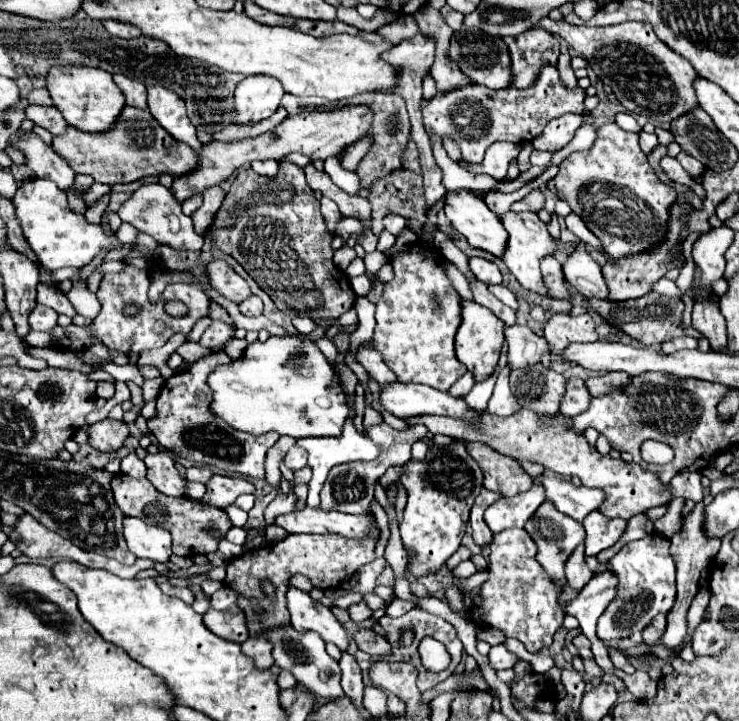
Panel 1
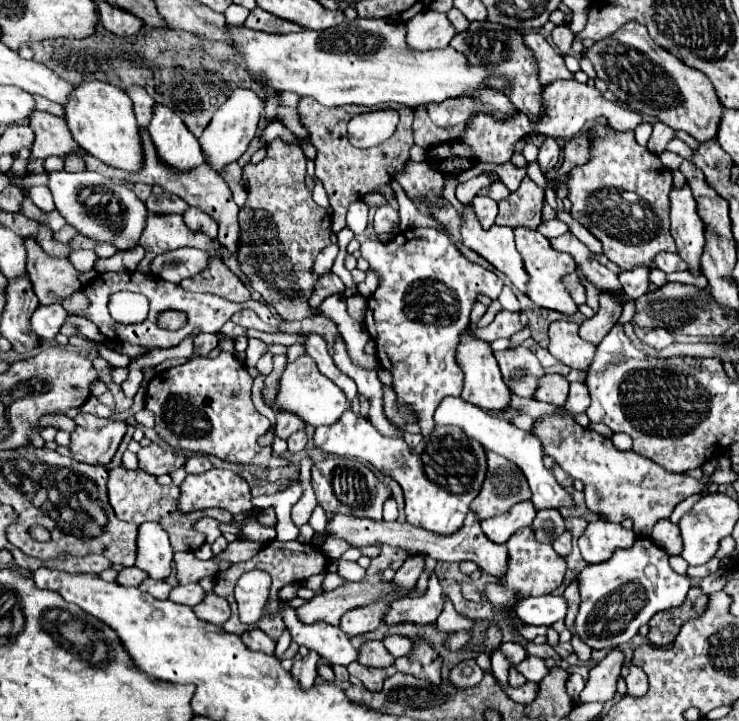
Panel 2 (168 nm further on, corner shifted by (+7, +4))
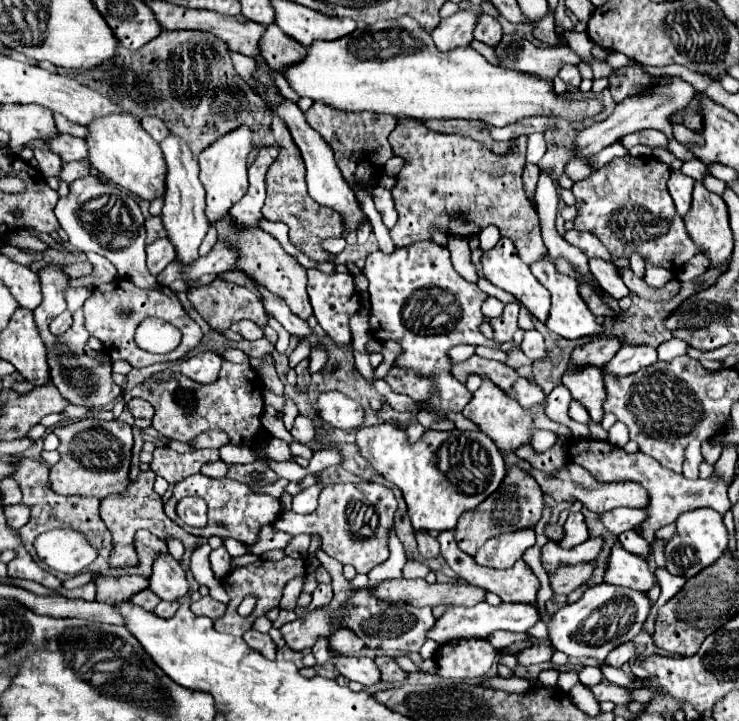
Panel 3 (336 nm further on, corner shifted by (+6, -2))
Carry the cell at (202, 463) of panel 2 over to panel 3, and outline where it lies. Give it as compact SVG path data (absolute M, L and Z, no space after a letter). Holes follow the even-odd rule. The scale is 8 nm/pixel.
M217 460L217 462L209 462L209 464L205 464L203 468L201 468L201 474L205 474L205 476L211 476L211 478L223 478L223 476L227 476L227 464L223 462L223 460Z

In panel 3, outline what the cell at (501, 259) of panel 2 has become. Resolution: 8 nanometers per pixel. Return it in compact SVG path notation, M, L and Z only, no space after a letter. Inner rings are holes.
M499 240L493 250L483 254L483 274L491 284L495 284L497 288L501 288L505 292L511 292L519 302L523 302L523 306L529 310L529 314L535 316L539 322L547 320L549 308L551 308L551 294L531 274L529 266L523 264L523 260L519 260L519 256L515 256L515 246L511 246L511 240Z

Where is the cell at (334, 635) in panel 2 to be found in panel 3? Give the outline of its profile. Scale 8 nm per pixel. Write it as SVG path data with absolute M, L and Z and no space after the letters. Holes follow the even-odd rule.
M333 654L333 658L335 658L337 670L345 678L359 682L363 686L373 686L373 684L381 682L381 672L371 658L349 658L349 656L341 656L341 654Z

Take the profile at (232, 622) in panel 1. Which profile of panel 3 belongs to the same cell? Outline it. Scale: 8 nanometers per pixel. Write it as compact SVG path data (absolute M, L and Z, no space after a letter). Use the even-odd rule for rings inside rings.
M205 596L205 598L197 600L197 602L191 602L191 610L197 616L207 616L211 620L217 620L217 618L221 618L225 614L227 606L221 604L221 602L217 602L217 600L213 600L211 596Z

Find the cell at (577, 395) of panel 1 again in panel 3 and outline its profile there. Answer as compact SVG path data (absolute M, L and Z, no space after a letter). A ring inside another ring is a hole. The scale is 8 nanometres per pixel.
M517 378L515 384L509 390L505 390L505 394L515 398L523 408L531 408L545 398L543 390L537 384L531 384L527 378Z

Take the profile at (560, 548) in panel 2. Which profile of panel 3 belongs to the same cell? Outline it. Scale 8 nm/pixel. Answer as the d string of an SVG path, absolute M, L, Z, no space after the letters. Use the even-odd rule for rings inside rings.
M571 512L565 522L565 538L561 542L561 548L573 548L589 538L589 530L585 524L585 516L581 512Z

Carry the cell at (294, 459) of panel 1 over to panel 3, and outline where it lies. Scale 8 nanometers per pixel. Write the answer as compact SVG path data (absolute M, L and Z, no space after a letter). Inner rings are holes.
M299 414L295 418L295 426L293 426L291 434L293 434L293 438L297 442L311 442L313 436L315 436L315 426L313 426L313 422L309 418L305 418L305 416Z

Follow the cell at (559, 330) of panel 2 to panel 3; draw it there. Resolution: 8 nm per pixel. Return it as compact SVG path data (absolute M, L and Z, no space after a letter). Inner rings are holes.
M587 368L587 372L575 372L575 376L563 376L563 384L569 388L573 400L581 402L591 420L595 424L601 424L603 420L603 402L607 398L603 376L597 368Z

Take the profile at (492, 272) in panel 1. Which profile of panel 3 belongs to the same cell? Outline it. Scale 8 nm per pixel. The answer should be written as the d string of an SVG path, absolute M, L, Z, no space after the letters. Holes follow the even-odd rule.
M415 242L407 248L395 248L391 254L373 252L367 256L363 274L369 280L371 334L383 342L393 340L403 348L395 366L417 370L435 380L439 392L429 404L437 412L461 412L471 400L471 392L449 374L453 362L447 350L457 344L500 347L500 342L485 338L479 330L483 322L481 304L487 294L455 272L449 250L435 242Z

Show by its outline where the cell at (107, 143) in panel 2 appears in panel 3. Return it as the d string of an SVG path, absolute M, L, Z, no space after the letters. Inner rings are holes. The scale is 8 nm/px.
M105 116L87 128L91 132L91 136L87 136L89 162L95 170L99 170L99 174L107 176L107 180L123 186L147 202L165 196L167 164L163 152L159 144L141 128L141 122L135 116Z

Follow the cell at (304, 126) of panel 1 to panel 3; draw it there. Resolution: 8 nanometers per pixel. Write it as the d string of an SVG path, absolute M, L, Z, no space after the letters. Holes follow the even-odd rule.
M153 216L145 222L145 230L147 230L147 244L151 244L151 242L155 242L157 238L163 238L163 236L165 236L161 220L159 220L159 218L153 218Z

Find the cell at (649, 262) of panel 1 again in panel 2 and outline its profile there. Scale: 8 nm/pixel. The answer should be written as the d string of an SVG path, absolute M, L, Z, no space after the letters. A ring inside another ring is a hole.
M600 292L600 310L590 318L584 320L580 326L580 336L592 344L602 342L606 332L618 322L626 298L620 292Z

